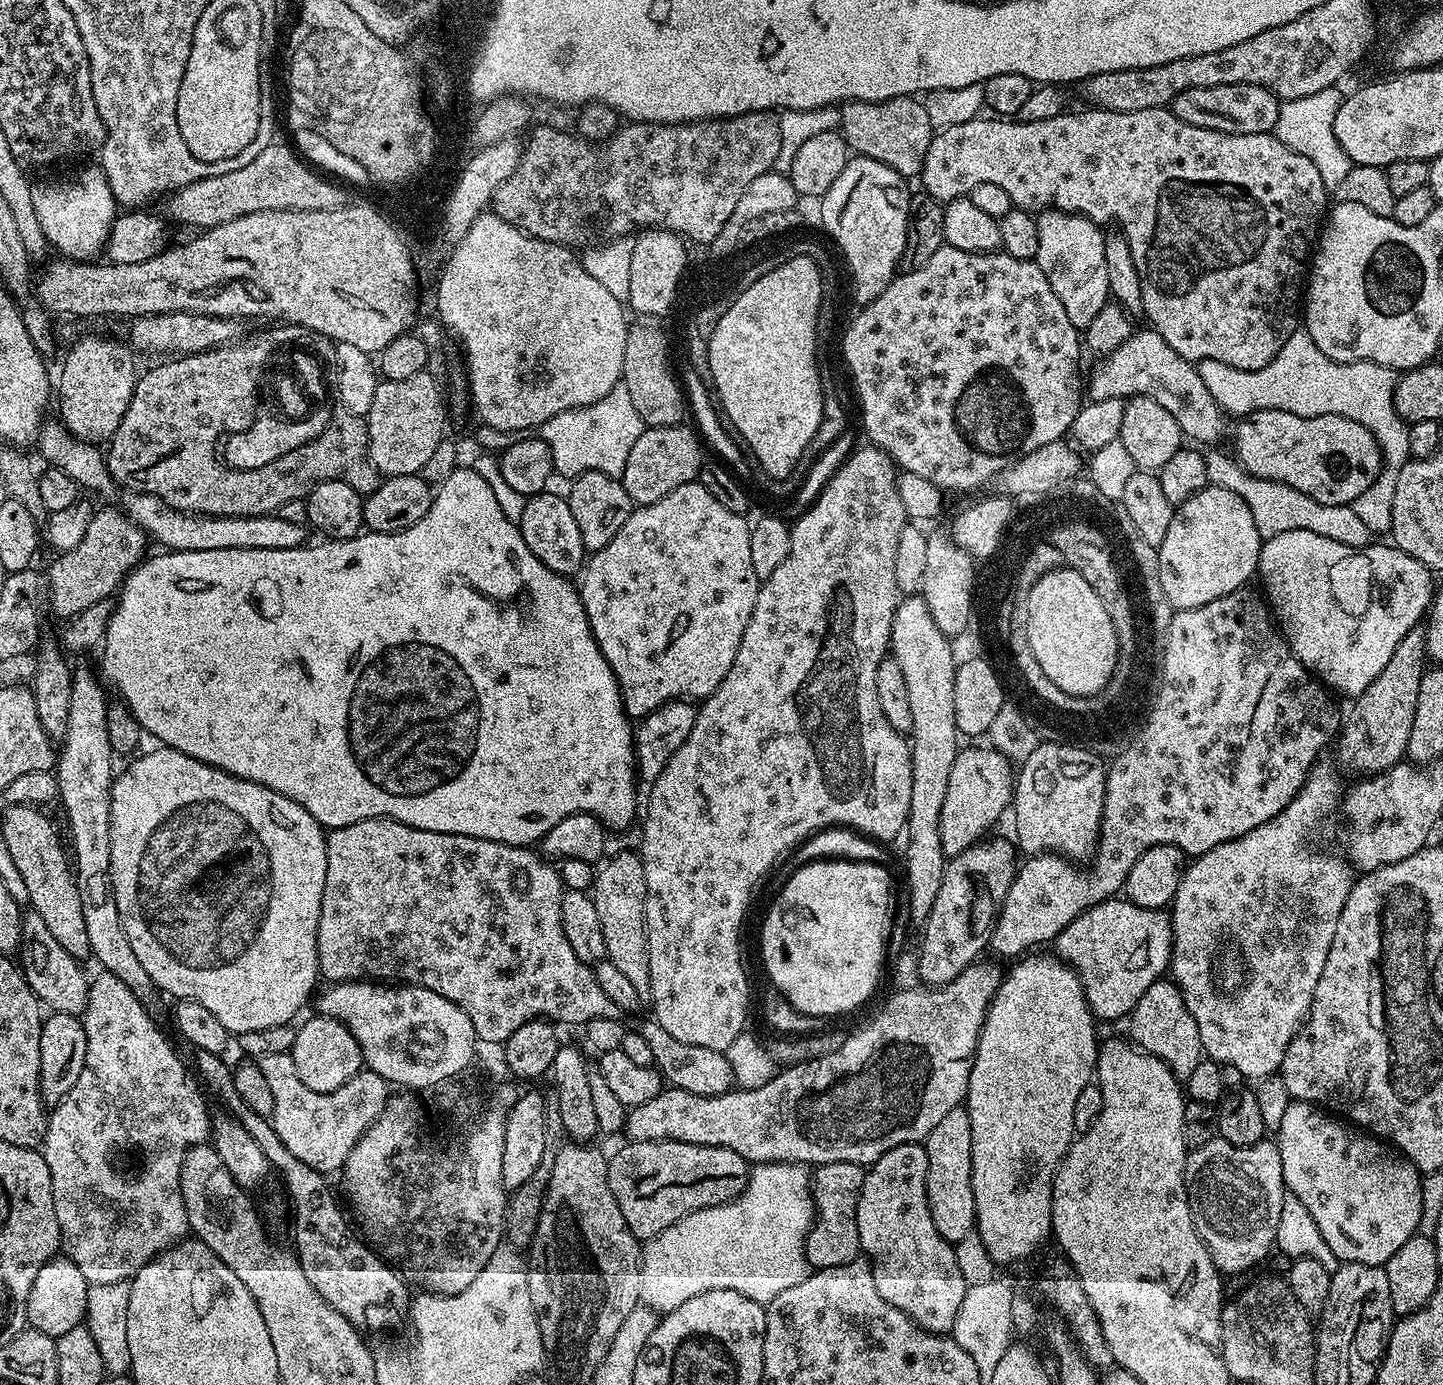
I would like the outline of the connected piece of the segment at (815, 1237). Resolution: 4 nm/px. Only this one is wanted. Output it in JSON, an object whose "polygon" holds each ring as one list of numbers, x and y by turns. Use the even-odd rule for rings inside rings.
{"polygon":[[830,1162,821,1164,811,1173,810,1191,814,1205,814,1219,811,1228,808,1229,808,1237,804,1239,804,1253,809,1265,813,1269,833,1268,834,1266,846,1266,854,1262,861,1255,860,1235,858,1234,858,1222,856,1211,858,1210,858,1198,864,1185,865,1169,854,1162]]}

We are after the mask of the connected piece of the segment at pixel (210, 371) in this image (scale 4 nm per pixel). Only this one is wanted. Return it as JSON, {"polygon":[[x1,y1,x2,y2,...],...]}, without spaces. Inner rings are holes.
{"polygon":[[225,344,223,348,194,352,186,356,186,366,192,368,184,368,192,370,190,378,196,386,192,392,182,390,182,366,184,364,172,358,168,364,160,364,149,372,139,373,130,406,126,406,126,414,122,414,122,422,118,422,118,430,106,448,108,469,121,489,149,492,180,512,196,512,200,516,270,516,286,502,304,500,313,486,322,482,346,482,346,486,363,497,379,486,381,473,377,472,372,459,368,457,368,421,343,410,333,411,326,430,322,430,318,438,298,446,298,450,290,450,290,454,282,454,282,458,274,458,274,462,266,462,266,466,258,466,254,470,229,468,223,459,216,460,216,443,220,439,221,443,226,433,224,422,218,424,218,420,224,418,218,418,218,412,214,414,214,396,230,396,230,370,232,396,250,396,248,384,256,363,246,362,246,354,242,350,236,354,234,350,230,364,230,344]]}

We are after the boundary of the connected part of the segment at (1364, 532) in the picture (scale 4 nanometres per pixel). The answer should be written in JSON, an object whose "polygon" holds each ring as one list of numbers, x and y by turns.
{"polygon":[[1220,446,1209,447,1204,452,1204,461,1206,462,1206,478,1211,487,1230,490,1234,494,1238,494,1238,498,1242,498,1242,502,1246,502,1246,506,1250,506,1250,514,1254,514,1254,526,1258,526,1258,534,1261,541,1274,538,1274,534,1286,534,1286,530,1310,530,1314,534,1322,534,1322,538,1330,538,1334,542,1342,542,1342,546,1350,546,1351,548,1367,548,1369,544,1373,543,1374,533,1362,523,1358,518,1358,514,1354,514,1350,504,1326,506,1322,502,1314,502,1314,498,1302,494,1302,490,1294,490,1294,486,1286,486,1277,480,1260,480,1256,476,1245,472,1235,455,1228,453,1227,456,1220,449]]}

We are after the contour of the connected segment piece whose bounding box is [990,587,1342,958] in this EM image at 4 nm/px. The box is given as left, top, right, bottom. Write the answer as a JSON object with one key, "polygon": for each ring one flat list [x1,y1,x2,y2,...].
{"polygon":[[1247,587,1240,588,1236,592,1231,592,1230,594,1226,594,1222,598,1214,598,1214,602,1206,602,1206,606,1198,606,1197,608,1182,608,1176,611,1173,611,1172,617,1170,618,1170,622,1172,624,1172,632,1168,634,1169,636,1169,646,1168,646,1168,659,1165,660,1165,671,1167,673,1169,683,1164,685,1164,691,1161,693,1160,701,1156,704,1156,710,1153,711,1151,709,1147,709,1146,718,1148,721,1141,723,1139,725,1138,731,1135,733,1134,739,1136,741,1133,742,1129,748,1127,746,1121,747,1116,757,1113,758,1112,764,1107,765,1106,771,1108,773,1108,777,1106,778,1106,794,1104,795,1104,809,1102,810,1102,822,1100,823,1100,839,1096,842,1096,850,1094,855,1091,857,1090,863,1092,865,1089,866,1088,869,1080,868,1084,866,1077,866,1073,861,1058,856,1055,854,1041,854,1038,856,1028,856,1027,859,1017,867,1016,877,1012,880,1012,885,1010,886,1010,890,1006,894,1006,902,1002,906,1002,910,1000,911,1000,916,996,920,996,929,992,931,992,938,990,941,991,951,996,951,1000,956,1012,956,1011,958,1020,958,1025,954,1031,953,1033,950,1039,949,1036,948,1039,944,1048,944,1051,945,1057,934,1059,934,1066,926,1070,926,1070,922,1074,922,1074,918,1078,918,1078,914,1082,914,1087,910,1087,908,1092,908,1095,904,1101,904,1103,900,1111,900,1113,897,1117,895,1123,889,1124,883,1126,882,1126,878,1130,874,1130,866,1134,866,1134,862,1138,858,1142,858,1142,854,1146,854,1146,850,1150,846,1158,846,1159,844,1169,844,1170,846,1178,846,1185,854,1185,857,1195,858,1197,856,1201,856,1202,854,1206,854,1210,850,1214,850,1214,846,1222,846,1222,842,1230,842,1234,838,1242,838,1242,834,1250,834,1250,830,1254,830,1258,826,1262,826,1266,822,1270,822,1270,818,1274,818,1277,814,1286,807,1286,805,1291,802,1293,798,1296,797,1297,794,1300,793,1300,787,1304,785,1304,783,1308,780,1308,773,1312,771,1312,767,1318,763,1321,759,1320,751,1323,750,1324,747,1327,746,1328,743,1333,743,1334,737,1339,733,1342,727,1342,712,1340,716,1340,712,1336,709,1336,704,1331,700,1333,697,1330,695,1329,689,1325,687,1325,685,1321,684,1317,677,1313,676,1311,672,1308,671,1306,665,1302,663,1296,655,1290,650,1290,646,1288,645,1288,641,1284,639,1279,627,1274,623,1274,617,1266,603,1265,597,1263,595,1257,594,1255,596,1254,593,1248,592,1249,589]]}

